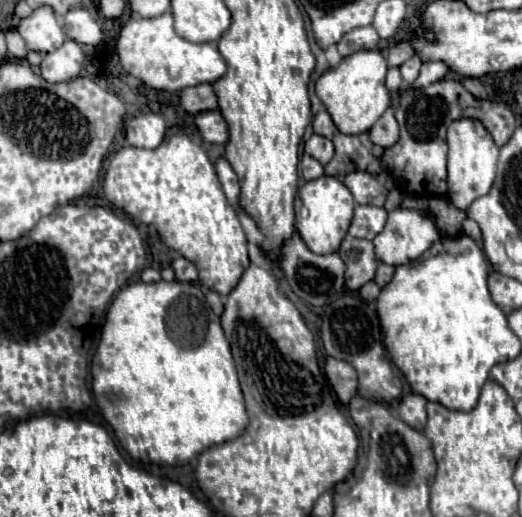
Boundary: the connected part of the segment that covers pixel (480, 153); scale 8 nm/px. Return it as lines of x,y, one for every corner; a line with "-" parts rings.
459,119
453,121
447,129
447,143
449,143
449,157
447,157
447,185
449,185
449,199
455,207
467,209
473,199
487,195
489,187
495,179
495,167
499,149
493,143
491,135
485,131
481,121
475,119

